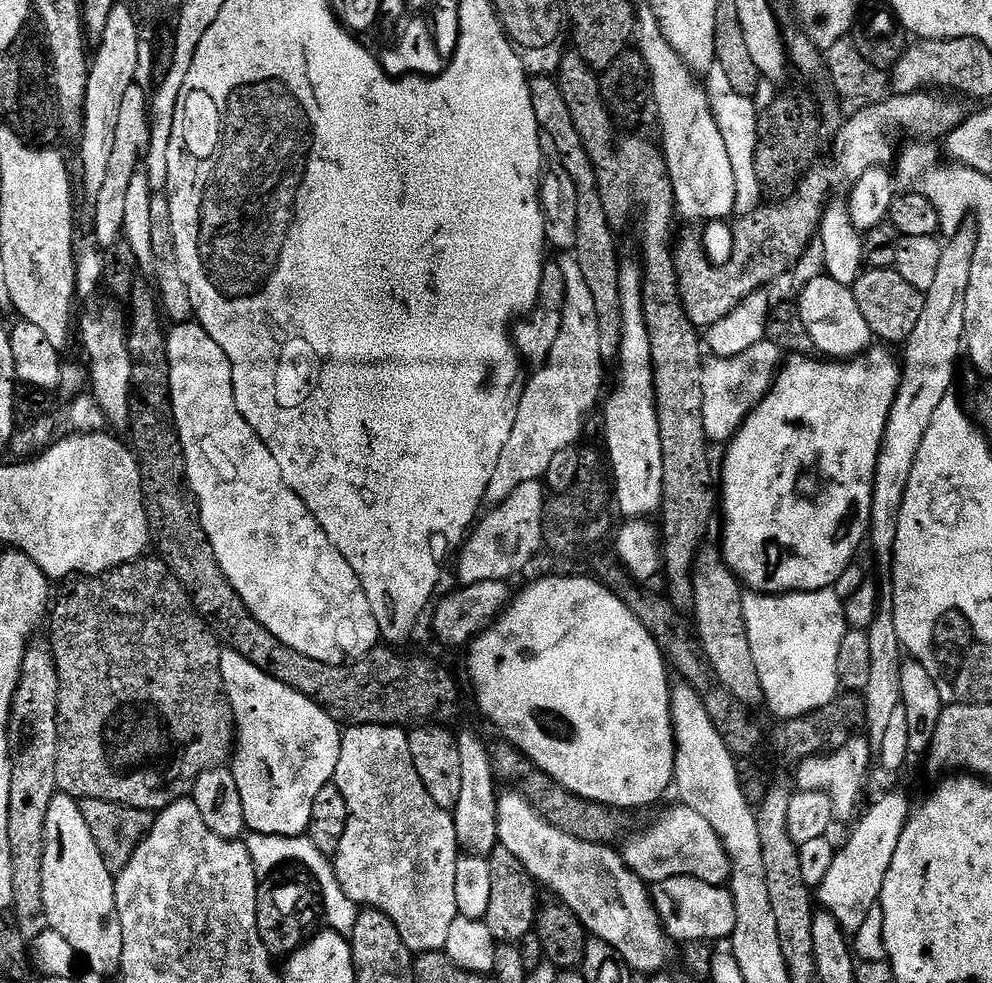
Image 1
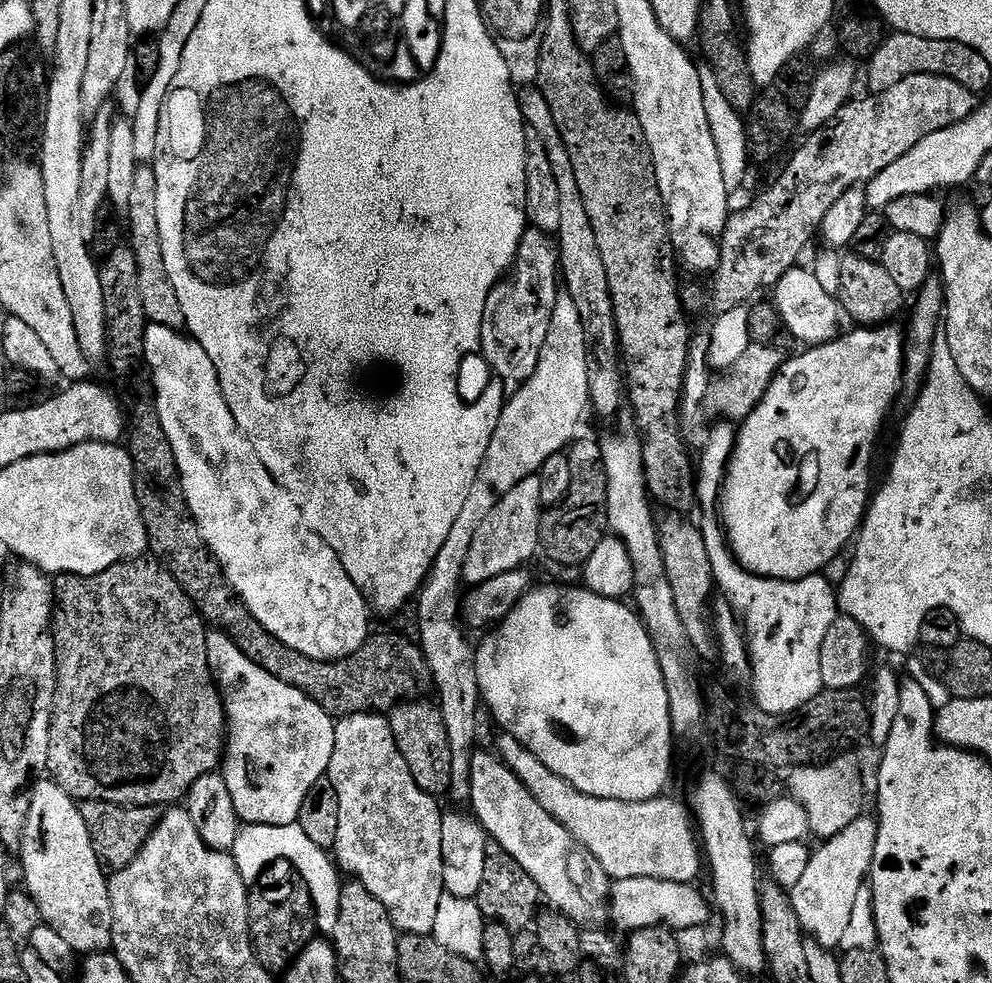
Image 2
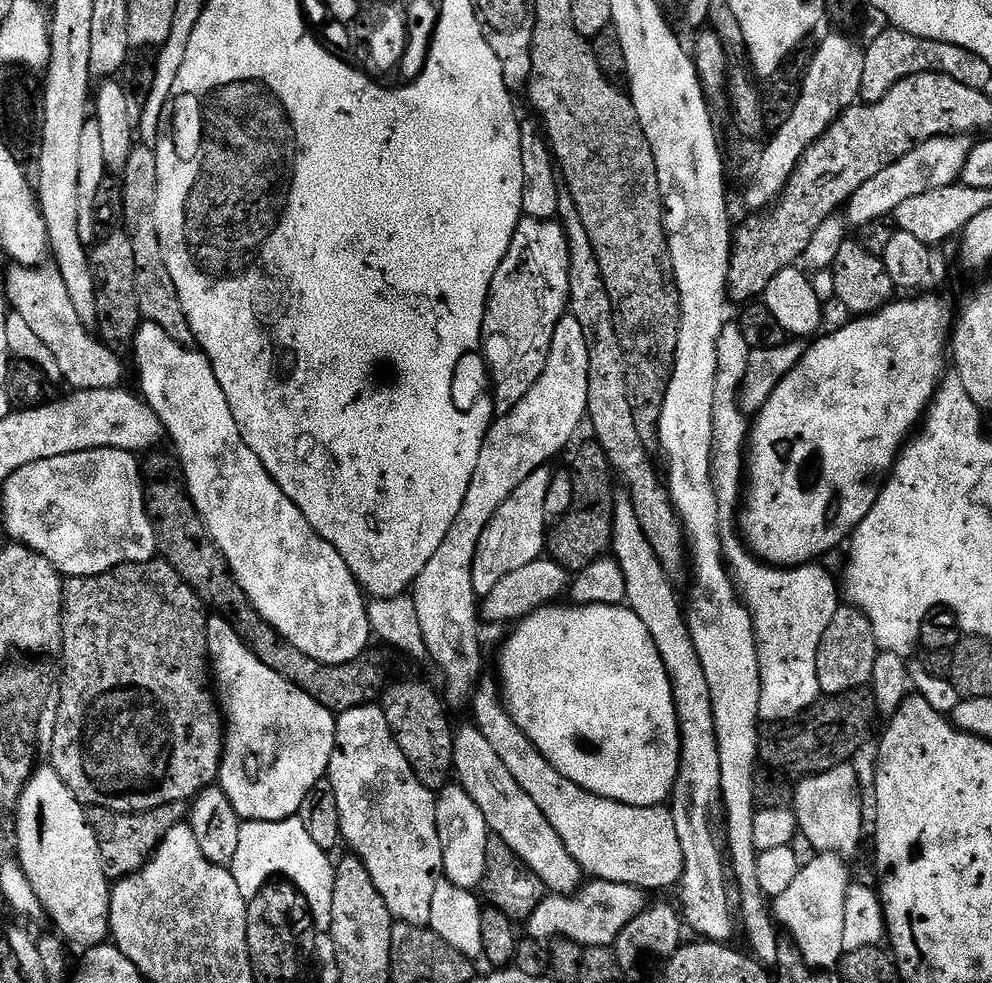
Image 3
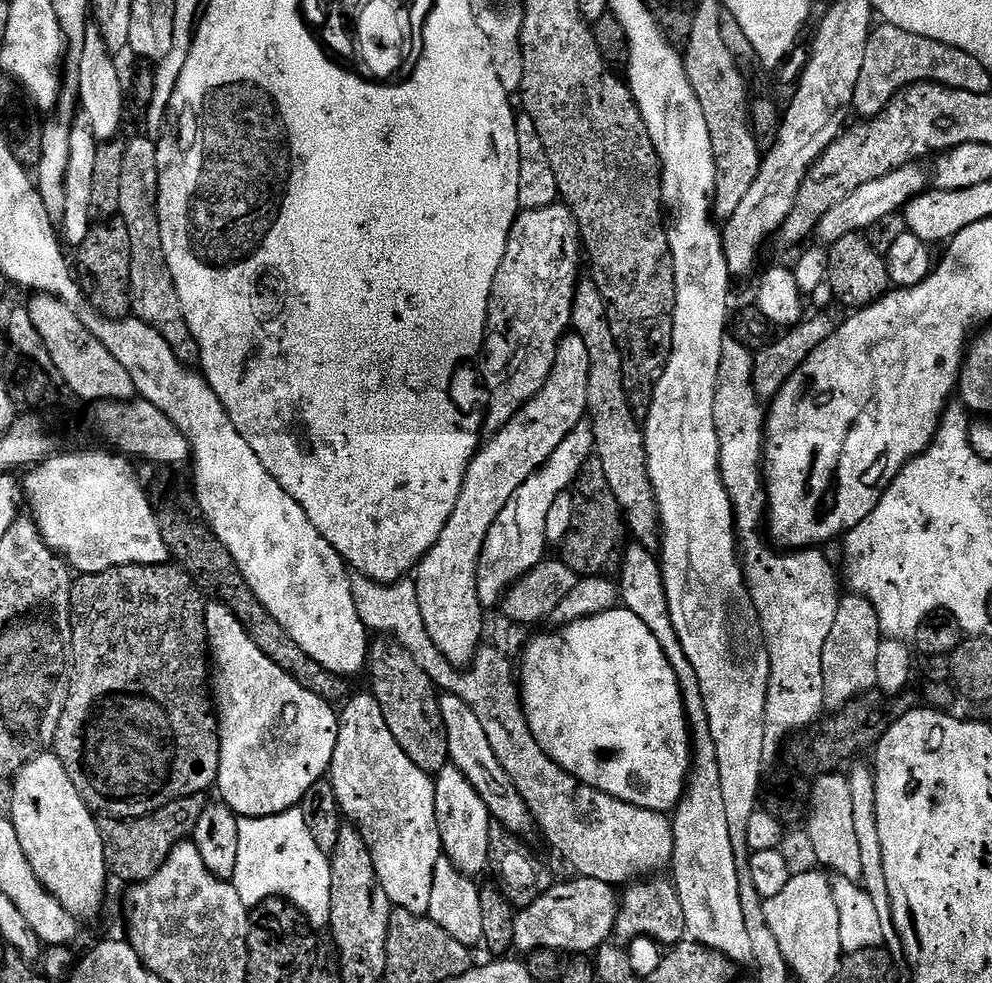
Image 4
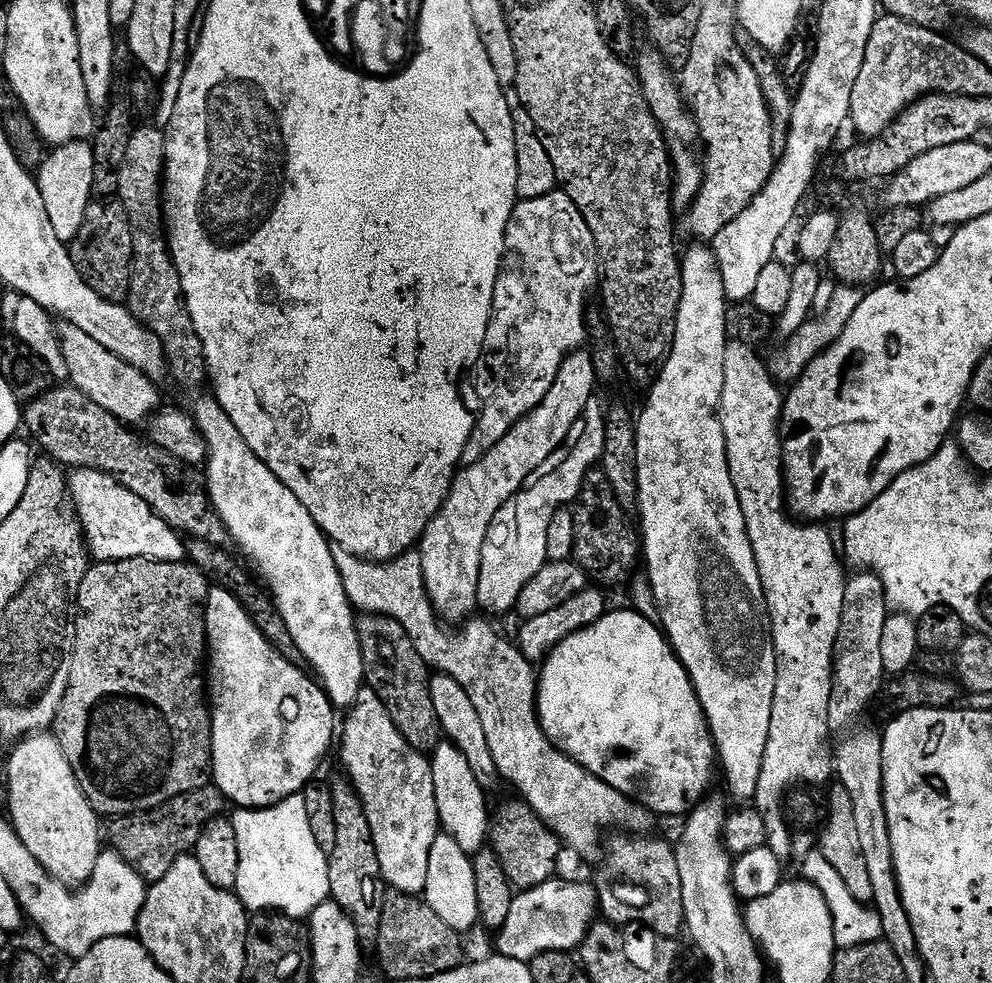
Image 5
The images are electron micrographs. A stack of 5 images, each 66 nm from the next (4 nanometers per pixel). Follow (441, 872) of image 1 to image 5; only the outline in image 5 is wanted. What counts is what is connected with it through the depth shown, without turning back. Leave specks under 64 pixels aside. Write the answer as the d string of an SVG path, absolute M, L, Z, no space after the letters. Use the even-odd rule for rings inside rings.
M364 686L361 687L358 698L353 702L351 708L347 709L346 716L348 721L343 721L342 732L344 728L344 741L340 744L340 756L344 759L344 768L347 779L350 781L353 788L356 789L357 794L360 795L362 806L366 810L366 818L370 822L370 834L372 841L376 847L376 857L378 858L378 866L380 867L380 874L383 883L388 883L389 889L405 892L408 896L419 897L423 893L426 882L426 866L430 858L430 846L434 842L434 838L441 831L440 820L438 814L438 805L435 802L434 777L431 774L431 759L423 752L417 752L414 746L410 746L410 742L406 742L406 738L402 738L402 734L398 730L398 726L394 726L394 722L390 718L390 714L386 710L386 706L378 698L378 694L373 688Z

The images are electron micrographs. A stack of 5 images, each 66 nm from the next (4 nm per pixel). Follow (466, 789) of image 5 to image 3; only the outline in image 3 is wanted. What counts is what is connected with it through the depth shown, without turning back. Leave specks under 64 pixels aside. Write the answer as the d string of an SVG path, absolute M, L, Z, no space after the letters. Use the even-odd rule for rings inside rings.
M448 784L437 795L435 818L443 846L445 879L459 888L477 889L485 876L486 850L492 841L492 831L481 807L463 785Z

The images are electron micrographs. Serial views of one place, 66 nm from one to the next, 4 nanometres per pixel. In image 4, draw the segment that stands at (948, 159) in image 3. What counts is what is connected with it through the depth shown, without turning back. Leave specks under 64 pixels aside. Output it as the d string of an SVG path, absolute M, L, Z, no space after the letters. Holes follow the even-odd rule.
M919 163L907 164L882 178L874 178L874 182L866 182L866 186L858 186L854 194L842 198L842 202L838 202L838 206L834 206L834 210L830 210L830 214L822 218L814 233L815 239L820 239L817 241L821 245L831 246L846 234L870 230L878 222L882 222L882 218L897 215L909 200L925 191L927 184L924 183L927 180L929 183L929 173L927 176L920 167Z

